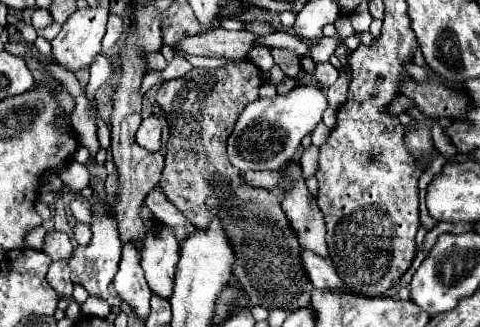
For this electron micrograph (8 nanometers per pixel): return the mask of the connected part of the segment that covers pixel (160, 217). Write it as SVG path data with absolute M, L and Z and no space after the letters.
M157 185L151 189L151 193L145 199L145 205L149 207L149 211L153 213L155 223L159 223L161 227L167 227L173 231L175 239L181 243L183 239L187 239L187 235L195 233L195 227L189 223L189 219L167 199L167 195L163 193L163 189Z

